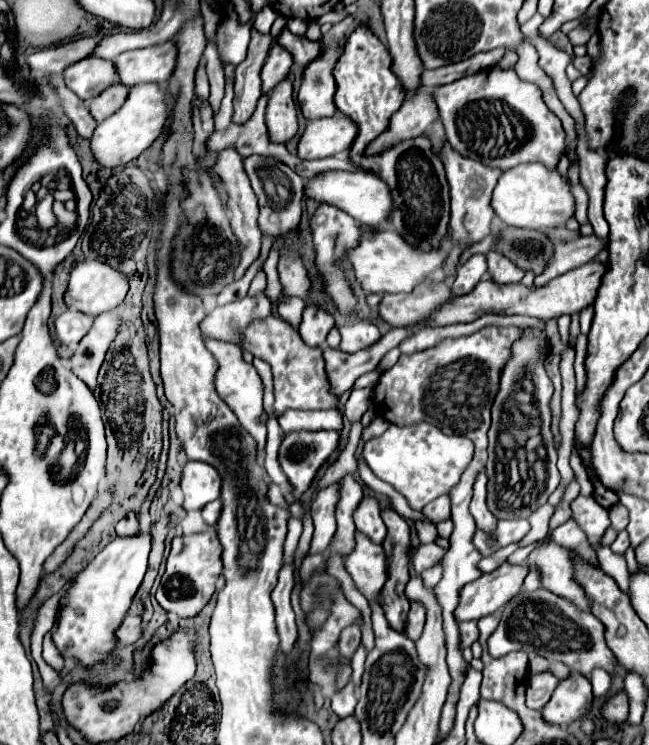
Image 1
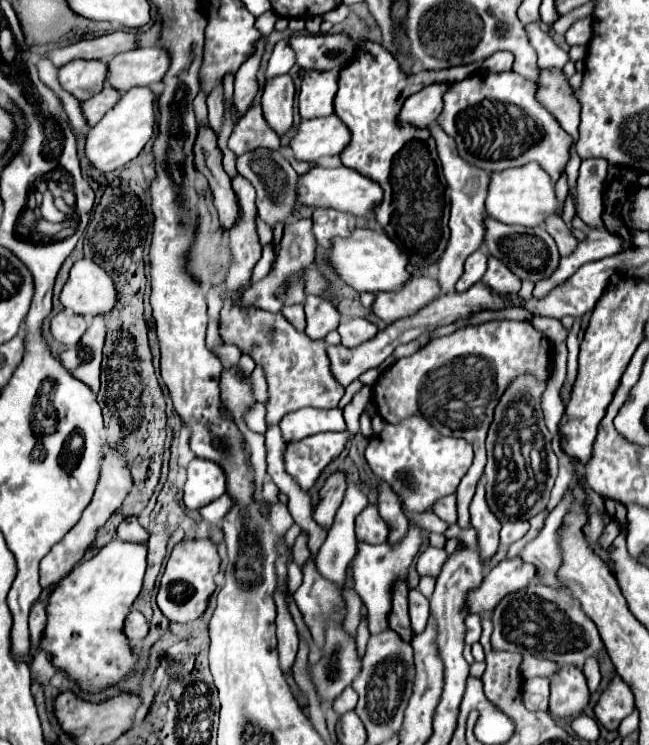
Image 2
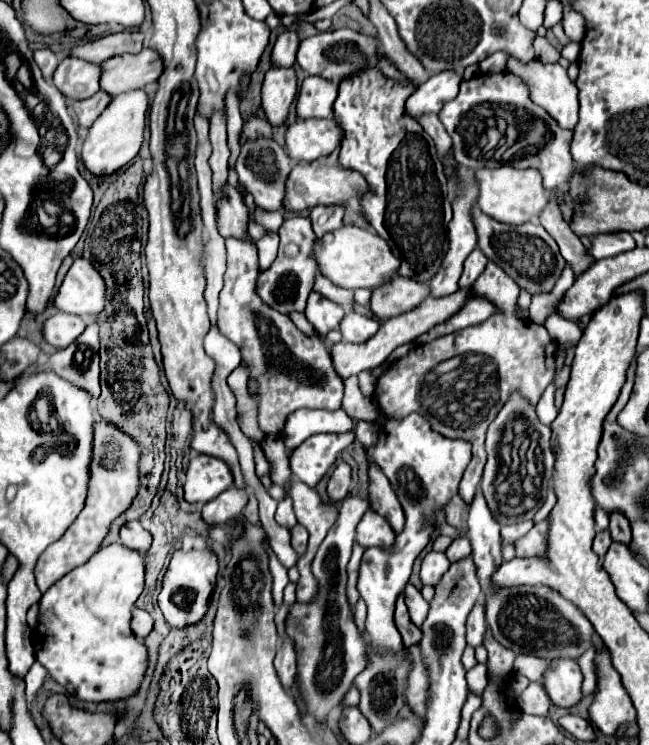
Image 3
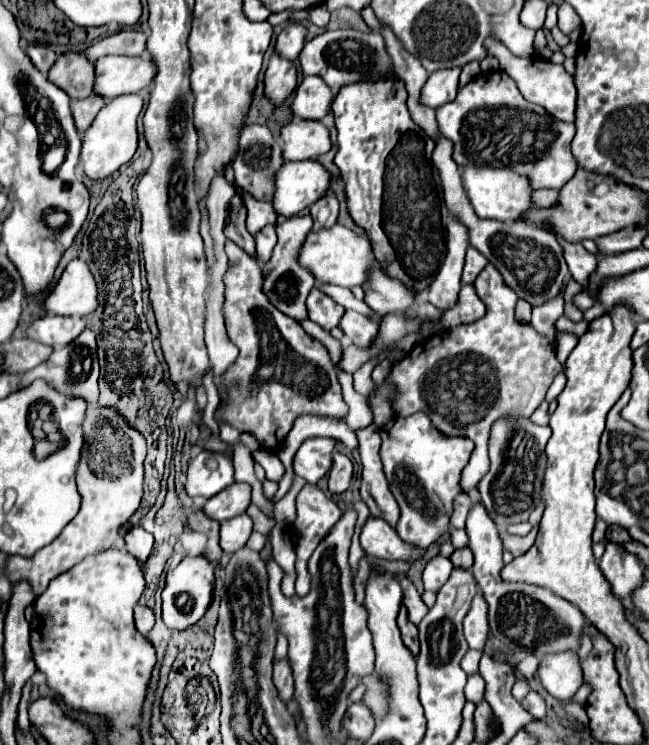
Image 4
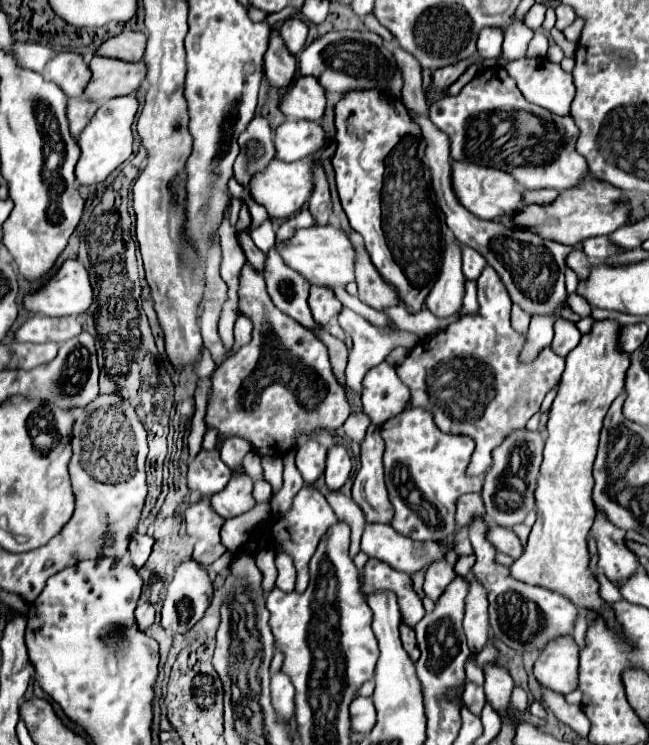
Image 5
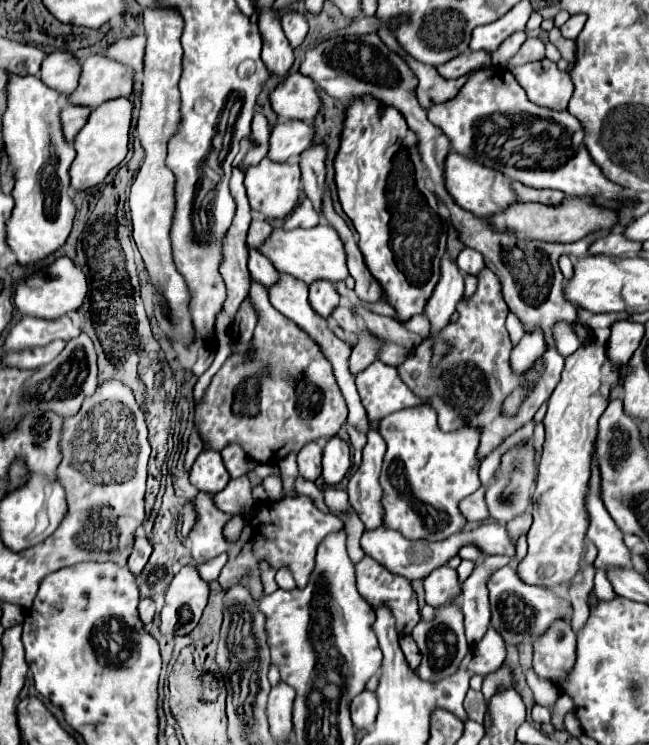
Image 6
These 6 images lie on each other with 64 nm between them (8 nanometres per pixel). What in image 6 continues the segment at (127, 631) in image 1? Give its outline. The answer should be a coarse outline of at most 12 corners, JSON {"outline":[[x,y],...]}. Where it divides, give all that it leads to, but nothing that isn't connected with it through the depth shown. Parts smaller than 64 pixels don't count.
{"outline":[[142,598],[138,612],[142,622],[150,624],[156,612],[152,598]]}

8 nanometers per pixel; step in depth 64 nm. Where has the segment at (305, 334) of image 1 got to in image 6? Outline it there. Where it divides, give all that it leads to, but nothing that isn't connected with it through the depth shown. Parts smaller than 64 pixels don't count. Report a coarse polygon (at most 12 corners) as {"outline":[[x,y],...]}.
{"outline":[[332,282],[310,284],[310,304],[328,318],[340,296]]}

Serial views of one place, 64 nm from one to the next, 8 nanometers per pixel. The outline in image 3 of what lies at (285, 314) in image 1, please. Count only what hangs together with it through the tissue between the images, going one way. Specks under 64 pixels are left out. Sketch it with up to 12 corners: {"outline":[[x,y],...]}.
{"outline":[[290,314],[294,322],[306,336],[318,336],[314,326],[304,314]]}

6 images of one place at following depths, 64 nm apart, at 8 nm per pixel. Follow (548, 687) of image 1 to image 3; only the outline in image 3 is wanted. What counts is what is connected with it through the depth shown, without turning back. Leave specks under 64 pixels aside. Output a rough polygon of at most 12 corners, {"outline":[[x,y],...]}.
{"outline":[[540,682],[518,696],[524,714],[546,716],[550,698]]}

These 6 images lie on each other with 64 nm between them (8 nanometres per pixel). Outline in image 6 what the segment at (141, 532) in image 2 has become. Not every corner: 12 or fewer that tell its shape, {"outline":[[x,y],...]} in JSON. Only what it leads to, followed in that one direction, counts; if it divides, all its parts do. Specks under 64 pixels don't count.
{"outline":[[136,538],[128,568],[138,576],[152,552],[152,544]]}

